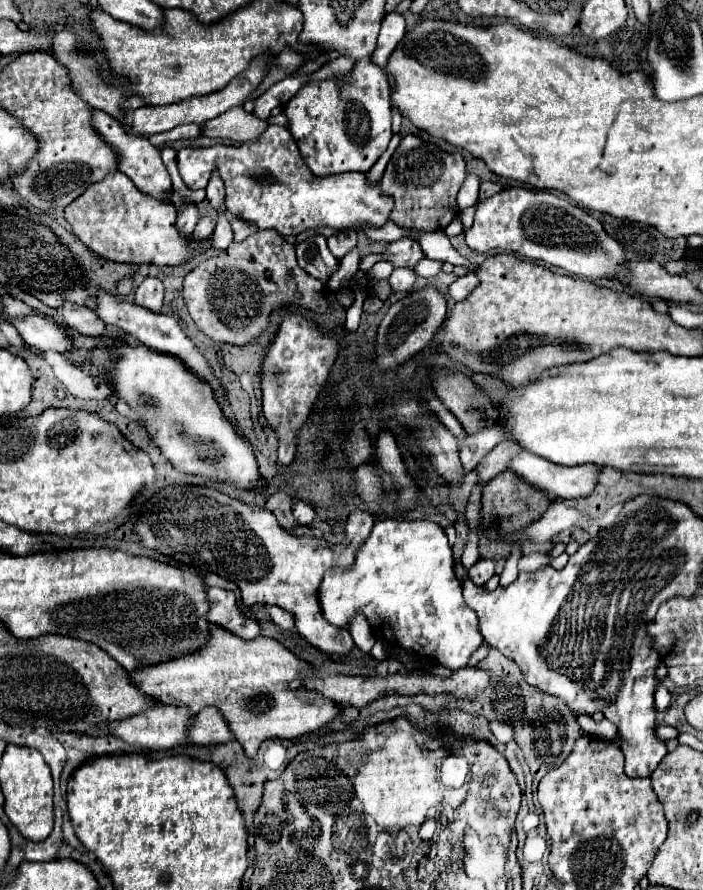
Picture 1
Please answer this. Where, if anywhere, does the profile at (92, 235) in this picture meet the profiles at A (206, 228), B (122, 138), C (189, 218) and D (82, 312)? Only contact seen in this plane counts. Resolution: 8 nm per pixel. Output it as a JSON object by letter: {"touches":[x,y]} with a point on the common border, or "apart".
{"A":{"touches":[200,239]},"B":{"touches":[136,187]},"C":{"touches":[177,226]},"D":"apart"}

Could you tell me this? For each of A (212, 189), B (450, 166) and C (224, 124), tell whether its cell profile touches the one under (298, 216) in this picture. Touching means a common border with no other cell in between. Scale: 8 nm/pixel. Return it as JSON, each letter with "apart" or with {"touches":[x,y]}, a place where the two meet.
{"A":{"touches":[222,182]},"B":{"touches":[391,197]},"C":{"touches":[256,137]}}

